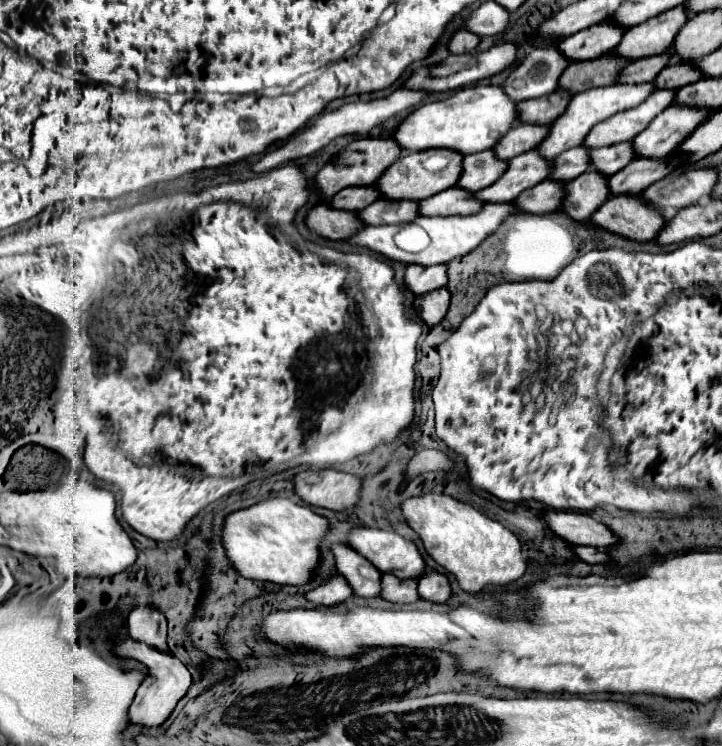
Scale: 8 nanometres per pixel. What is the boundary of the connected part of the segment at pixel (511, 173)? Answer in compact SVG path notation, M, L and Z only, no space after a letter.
M536 150L524 152L512 158L504 176L498 178L492 186L480 190L476 198L482 198L484 202L512 202L520 192L550 178L552 168L554 162L546 160Z

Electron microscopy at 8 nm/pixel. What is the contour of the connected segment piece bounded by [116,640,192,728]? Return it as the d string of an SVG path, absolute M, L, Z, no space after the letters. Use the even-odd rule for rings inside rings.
M126 640L124 644L120 644L116 648L116 654L124 656L124 658L138 660L138 662L146 664L146 668L148 668L148 674L142 680L142 684L136 692L136 698L130 706L130 722L138 724L138 726L146 726L146 728L162 726L170 718L170 714L174 712L178 700L188 692L190 682L192 682L192 674L188 672L188 668L178 658L162 654L154 648L148 648L144 644L138 644L138 642L132 642L132 640Z

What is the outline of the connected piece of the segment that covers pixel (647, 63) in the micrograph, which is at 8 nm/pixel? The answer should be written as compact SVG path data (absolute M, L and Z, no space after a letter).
M672 52L656 54L656 56L646 56L628 62L628 66L620 72L618 82L652 82L656 74L672 60Z

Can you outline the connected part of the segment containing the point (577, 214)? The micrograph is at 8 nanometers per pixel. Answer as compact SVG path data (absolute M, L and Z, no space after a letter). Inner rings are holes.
M588 170L566 184L566 200L560 210L572 214L576 220L588 220L610 196L608 176L598 170Z

